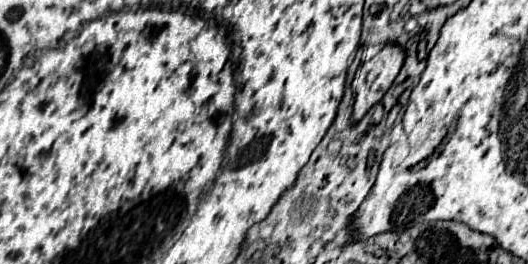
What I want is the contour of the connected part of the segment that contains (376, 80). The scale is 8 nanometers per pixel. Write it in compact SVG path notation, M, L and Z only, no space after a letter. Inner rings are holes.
M388 42L374 58L360 66L352 82L352 88L356 92L352 114L354 122L358 122L376 102L382 100L382 96L388 92L394 78L398 76L404 58L404 48L398 42Z

